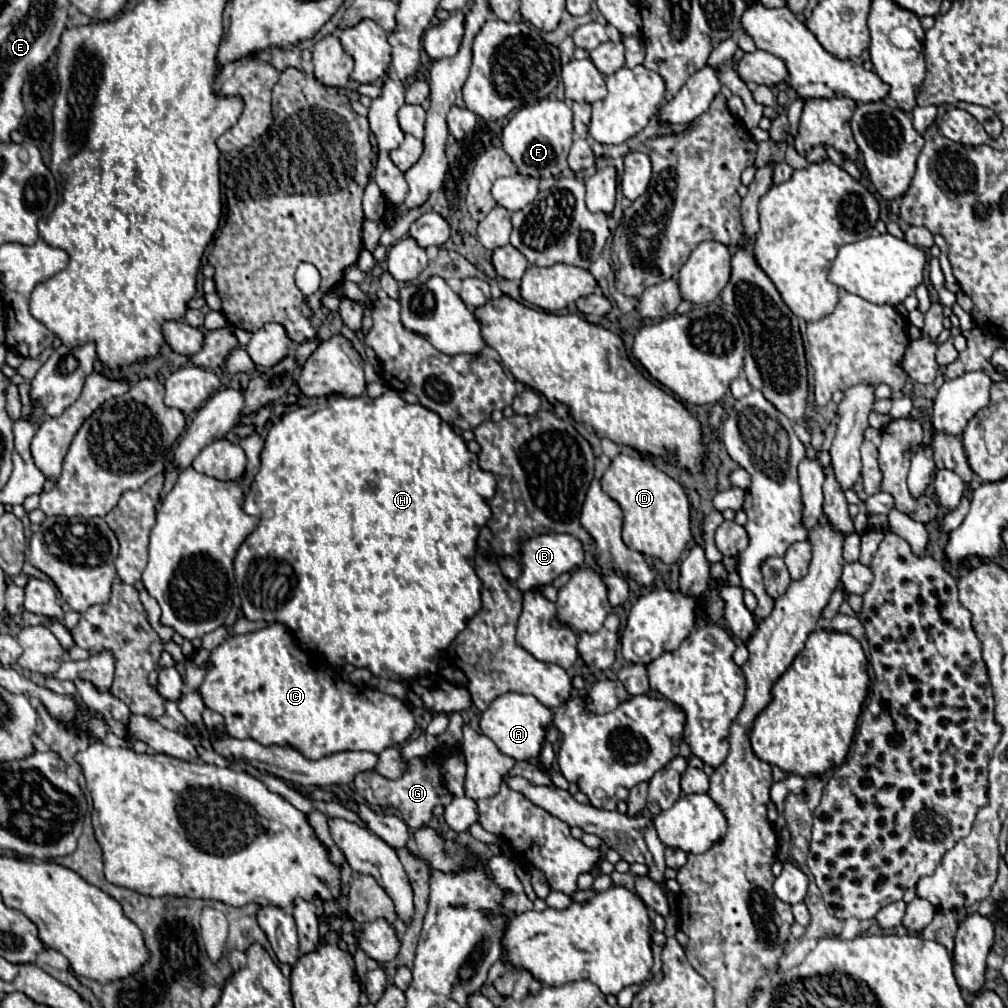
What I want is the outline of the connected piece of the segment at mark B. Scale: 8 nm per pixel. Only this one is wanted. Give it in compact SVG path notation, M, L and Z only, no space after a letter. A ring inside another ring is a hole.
M541 534L521 542L521 576L517 588L521 592L543 588L563 572L573 572L583 564L583 544L571 534Z

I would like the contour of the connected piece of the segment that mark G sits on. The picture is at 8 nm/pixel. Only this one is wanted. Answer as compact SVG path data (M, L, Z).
M413 758L409 762L409 770L403 774L399 780L387 780L381 778L381 774L375 772L361 772L355 778L355 790L369 802L369 804L379 804L379 806L393 806L401 812L403 822L411 830L419 830L429 824L431 820L431 810L435 806L447 806L451 802L449 790L443 786L441 776L439 776L439 762L435 758Z

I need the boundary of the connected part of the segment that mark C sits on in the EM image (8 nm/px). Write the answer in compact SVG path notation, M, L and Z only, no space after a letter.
M273 624L271 628L263 628L263 630L257 630L257 632L243 634L243 636L229 636L223 644L219 644L215 650L211 650L211 654L209 654L209 670L207 670L207 676L205 676L203 684L199 686L199 694L203 696L203 704L207 708L211 708L213 712L219 712L225 718L225 732L229 736L239 738L239 740L251 738L251 740L255 740L255 742L259 742L263 746L289 746L289 748L299 750L309 760L317 760L317 758L323 758L323 756L329 756L329 754L335 754L335 752L345 752L345 750L379 754L381 750L385 750L385 746L401 746L401 744L405 744L411 738L411 734L415 732L415 726L417 726L411 710L405 706L403 700L399 700L395 696L389 696L385 692L379 692L379 690L357 688L355 684L349 684L349 682L345 682L341 678L337 680L337 676L331 670L327 670L323 664L317 664L317 660L313 660L311 656L303 654L301 650L295 650L293 638L291 638L291 634L289 634L285 624Z

